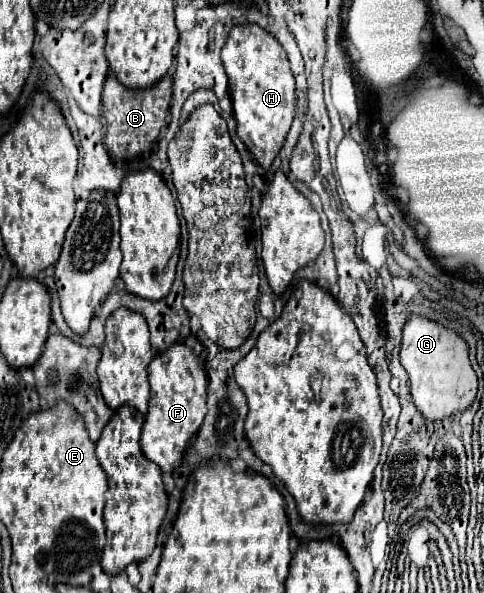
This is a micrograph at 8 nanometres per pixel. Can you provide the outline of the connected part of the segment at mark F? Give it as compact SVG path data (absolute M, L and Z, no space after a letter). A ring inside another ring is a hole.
M175 342L169 350L163 350L161 354L157 354L149 364L149 384L151 384L151 398L149 398L145 424L141 430L141 452L151 462L159 464L163 472L173 472L179 468L183 460L183 452L189 438L199 430L207 414L207 374L199 362L199 356L187 344Z

